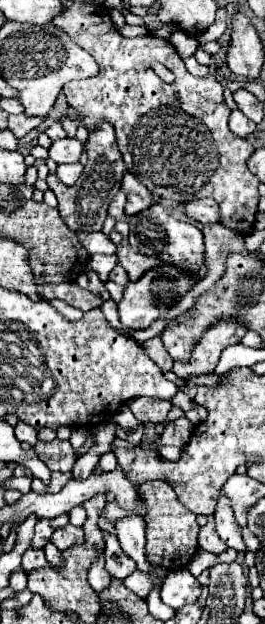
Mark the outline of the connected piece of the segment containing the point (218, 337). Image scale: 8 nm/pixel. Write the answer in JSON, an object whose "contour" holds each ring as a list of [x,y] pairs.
{"contour":[[[222,319],[216,321],[214,325],[210,325],[210,329],[206,329],[202,333],[202,337],[198,339],[198,343],[194,345],[192,357],[188,363],[174,363],[174,373],[182,379],[190,377],[190,375],[200,375],[200,373],[212,373],[220,353],[224,347],[240,343],[244,333],[246,333],[246,323],[238,321],[238,319]]]}

